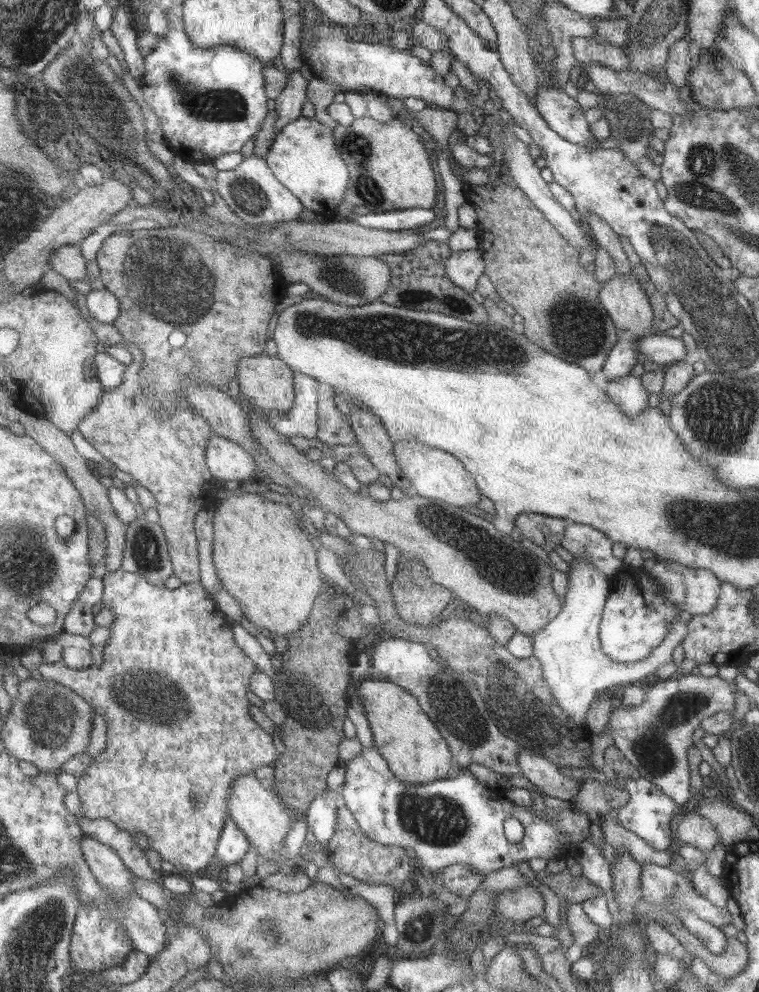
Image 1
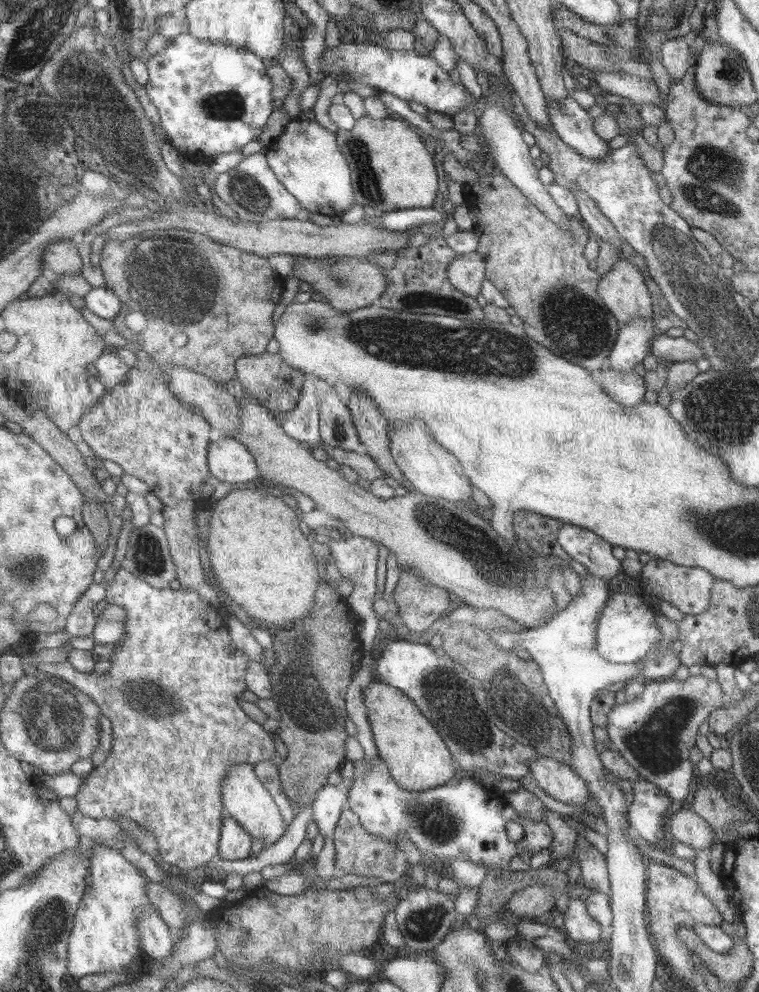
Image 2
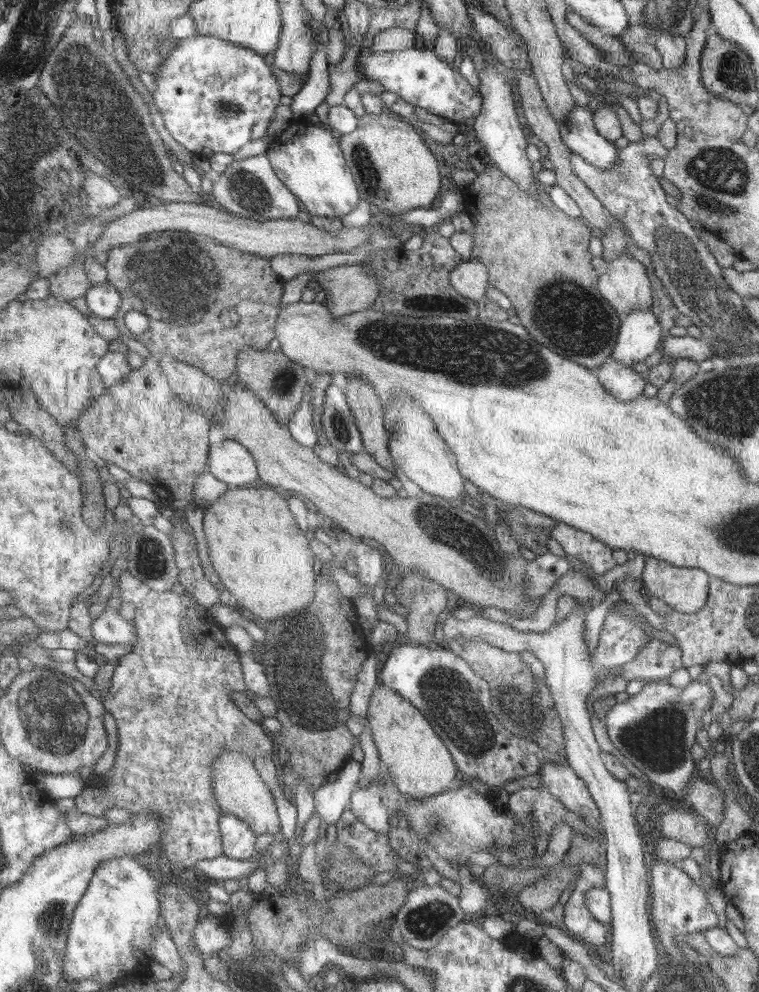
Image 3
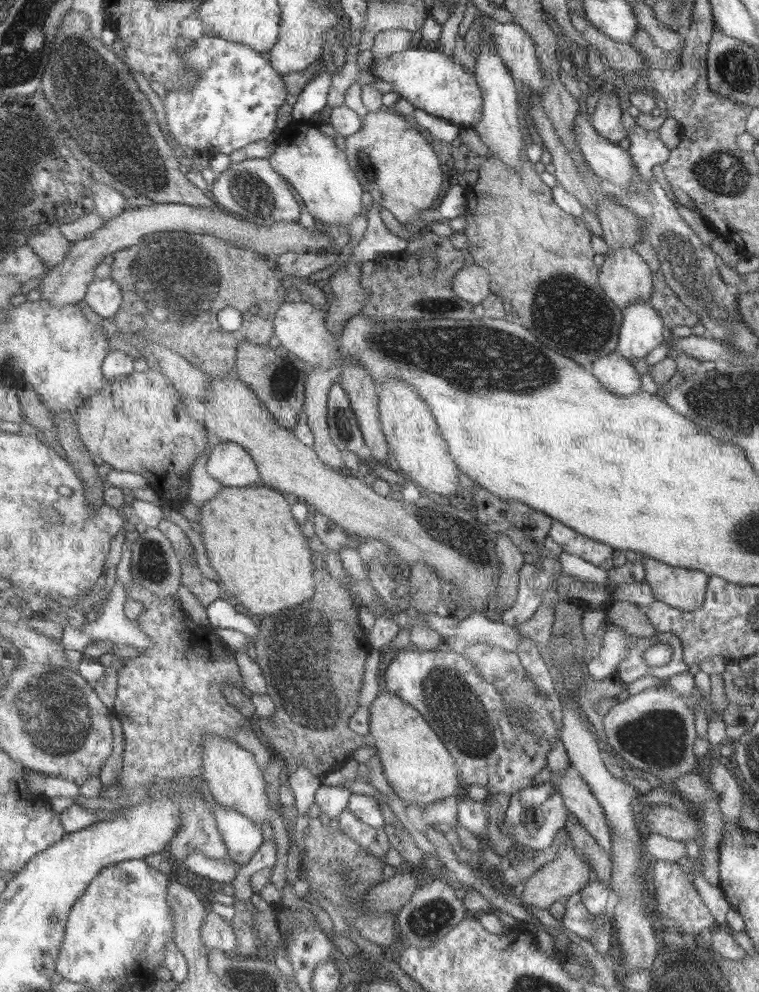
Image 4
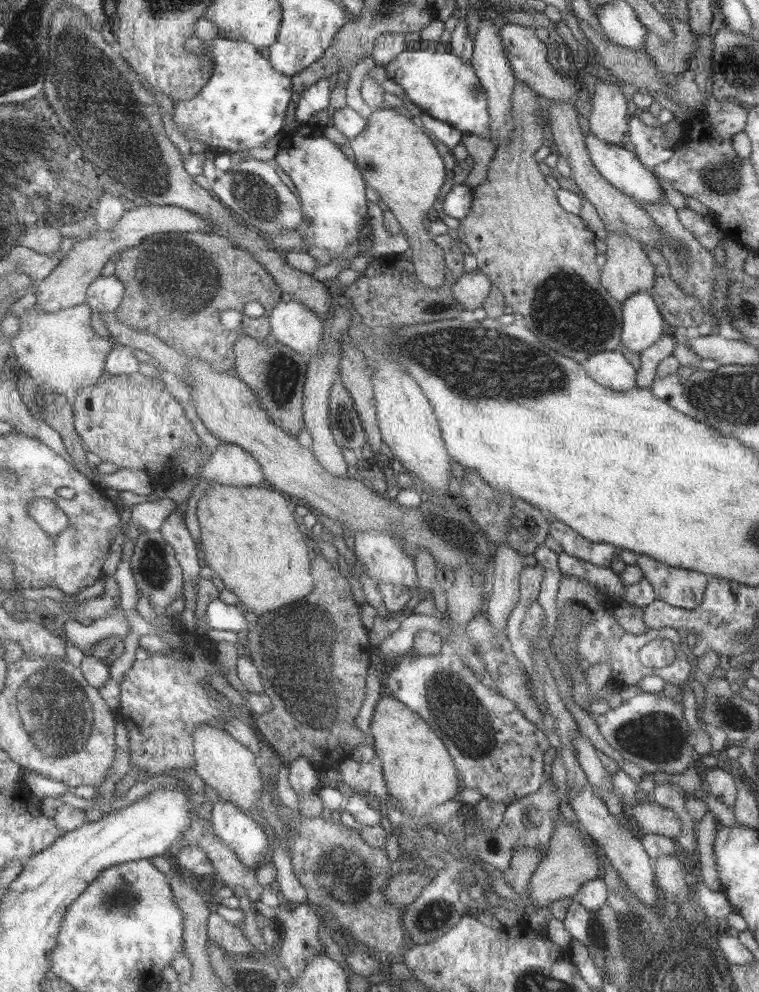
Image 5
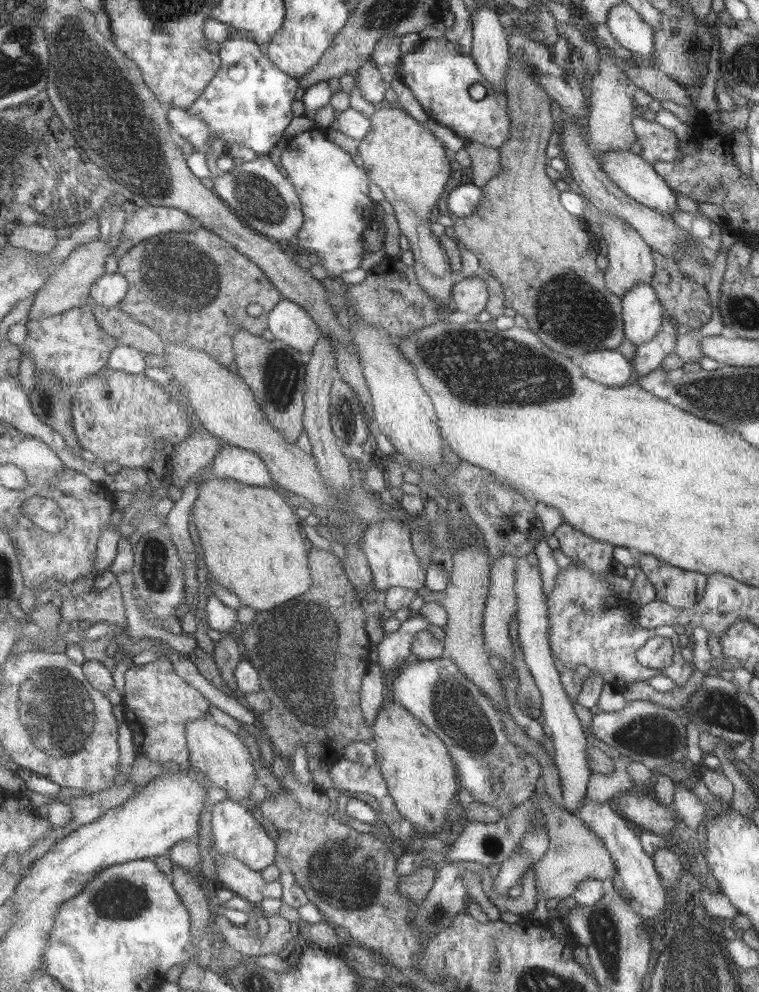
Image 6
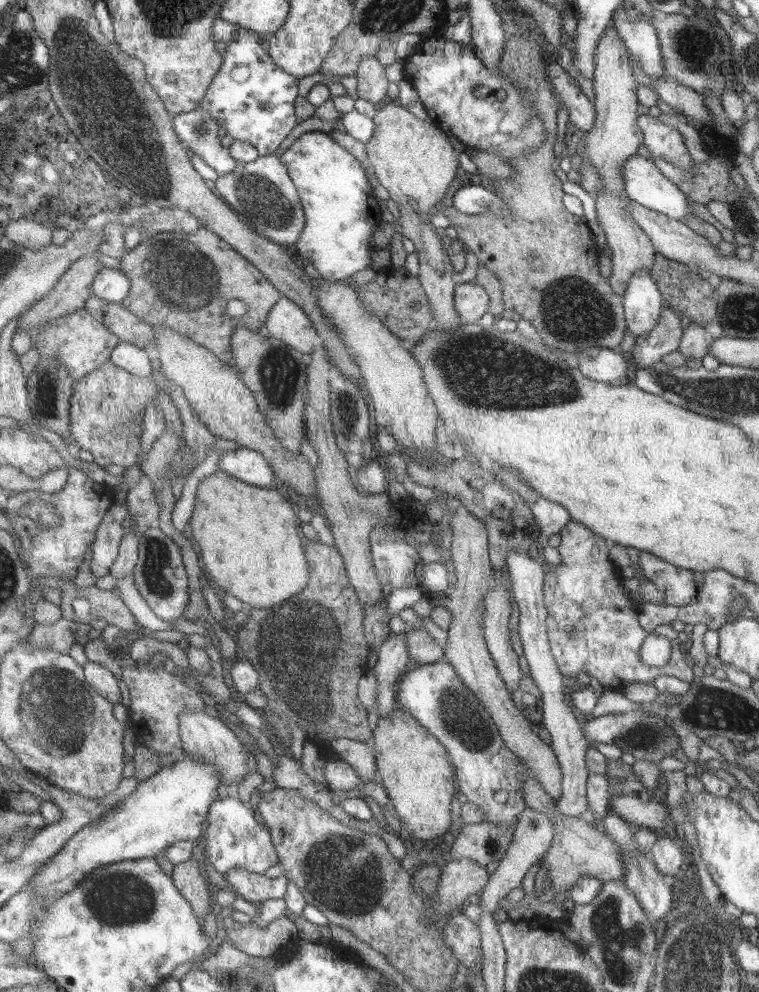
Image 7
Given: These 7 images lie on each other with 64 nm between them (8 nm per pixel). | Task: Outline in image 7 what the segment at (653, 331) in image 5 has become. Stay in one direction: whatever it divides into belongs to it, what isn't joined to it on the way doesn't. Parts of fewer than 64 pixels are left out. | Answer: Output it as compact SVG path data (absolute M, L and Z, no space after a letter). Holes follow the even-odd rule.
M649 268L639 270L625 292L627 324L637 334L637 338L657 326L665 306L665 296L653 278L653 272Z

